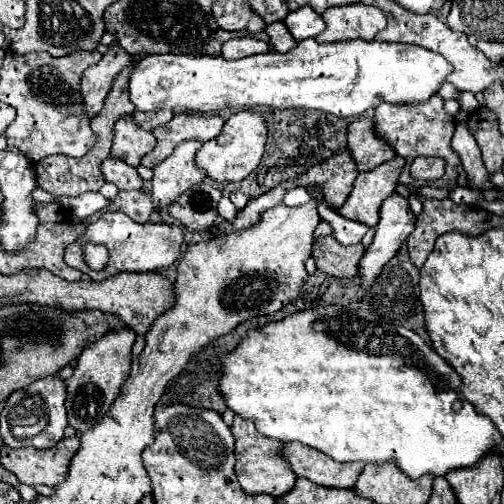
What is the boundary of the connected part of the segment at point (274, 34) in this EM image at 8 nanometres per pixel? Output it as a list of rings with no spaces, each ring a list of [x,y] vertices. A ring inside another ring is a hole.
[[[273,22],[273,24],[269,24],[269,26],[265,28],[265,32],[269,34],[271,44],[273,44],[273,48],[275,48],[277,52],[289,52],[291,48],[297,46],[297,42],[293,40],[293,36],[289,34],[289,30],[285,28],[283,22]]]

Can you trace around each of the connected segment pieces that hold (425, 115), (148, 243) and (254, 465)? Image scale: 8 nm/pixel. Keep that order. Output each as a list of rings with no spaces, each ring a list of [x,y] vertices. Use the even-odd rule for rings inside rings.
[[[439,94],[425,100],[425,104],[381,104],[375,110],[375,122],[381,138],[385,136],[391,142],[393,150],[407,160],[407,164],[409,164],[411,152],[417,152],[415,156],[439,156],[447,162],[445,176],[435,182],[437,188],[445,188],[451,192],[457,186],[467,186],[467,174],[463,170],[463,164],[457,158],[457,152],[453,152],[451,148],[455,122],[453,122],[453,116],[449,116],[443,110],[443,98]]]
[[[105,212],[87,232],[85,238],[71,244],[65,250],[65,264],[69,264],[75,270],[81,270],[83,274],[87,274],[93,282],[101,282],[113,274],[119,272],[157,272],[157,270],[165,270],[169,268],[181,254],[181,244],[183,244],[183,230],[175,224],[153,224],[153,222],[145,222],[145,224],[137,224],[133,222],[127,214],[123,212]],[[81,242],[99,242],[105,244],[109,248],[109,264],[103,272],[93,272],[85,262],[83,262],[83,254],[81,254]]]
[[[235,416],[231,432],[235,436],[235,456],[237,456],[235,472],[237,472],[241,488],[247,494],[269,494],[273,498],[285,496],[285,492],[289,492],[297,480],[289,462],[281,456],[281,450],[285,444],[261,436],[255,430],[255,424],[251,424],[249,420],[243,420],[241,416]]]

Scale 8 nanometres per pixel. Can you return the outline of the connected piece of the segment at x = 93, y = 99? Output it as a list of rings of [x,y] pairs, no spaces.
[[[117,40],[109,46],[109,52],[103,58],[83,72],[81,80],[81,94],[85,102],[85,112],[95,116],[103,108],[103,100],[113,86],[113,80],[119,76],[121,70],[131,68],[131,56],[117,44]]]

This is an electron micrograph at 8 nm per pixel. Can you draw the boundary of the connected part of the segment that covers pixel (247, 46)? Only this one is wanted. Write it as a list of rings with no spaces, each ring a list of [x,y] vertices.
[[[251,36],[227,40],[221,48],[221,56],[225,60],[237,60],[237,58],[245,58],[245,56],[253,56],[253,54],[265,54],[265,52],[269,52],[269,46],[257,38],[251,38]]]

